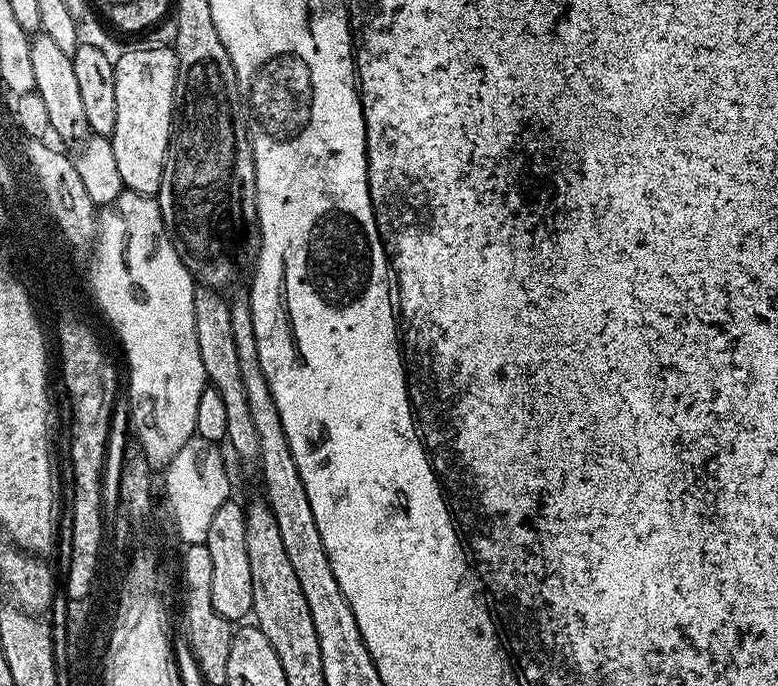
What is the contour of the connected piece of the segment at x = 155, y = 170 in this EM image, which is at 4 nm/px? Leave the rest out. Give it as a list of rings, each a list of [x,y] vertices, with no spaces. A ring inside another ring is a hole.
[[[132,48],[114,60],[114,130],[111,142],[125,189],[155,197],[162,182],[166,146],[172,133],[176,53],[168,48]]]

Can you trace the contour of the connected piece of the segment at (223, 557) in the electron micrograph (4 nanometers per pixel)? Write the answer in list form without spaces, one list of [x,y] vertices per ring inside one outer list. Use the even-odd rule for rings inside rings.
[[[229,498],[220,505],[210,521],[207,545],[214,569],[210,585],[210,602],[214,602],[214,610],[218,610],[222,618],[230,622],[244,622],[247,621],[244,619],[252,616],[254,586],[250,578],[250,554],[246,552],[245,505],[235,504],[234,500]]]

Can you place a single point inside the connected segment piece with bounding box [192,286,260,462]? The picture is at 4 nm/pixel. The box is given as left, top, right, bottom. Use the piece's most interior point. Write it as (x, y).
(217, 357)

